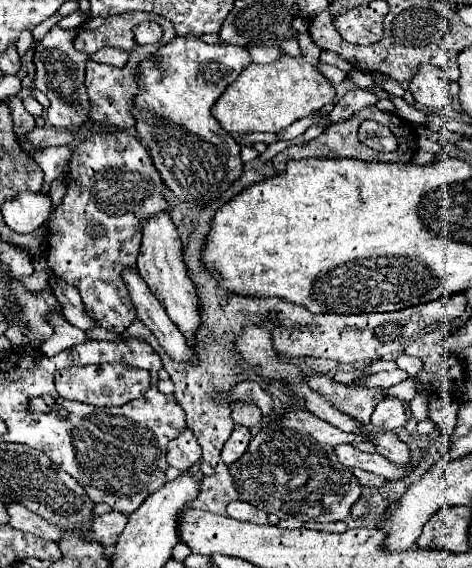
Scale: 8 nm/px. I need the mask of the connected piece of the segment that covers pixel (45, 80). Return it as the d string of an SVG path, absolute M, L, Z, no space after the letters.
M53 26L49 34L35 44L35 86L47 94L51 106L47 108L47 120L55 128L83 128L87 122L87 108L89 108L89 98L85 90L85 62L89 60L89 54L77 52L73 48L73 36L69 30L61 26Z

